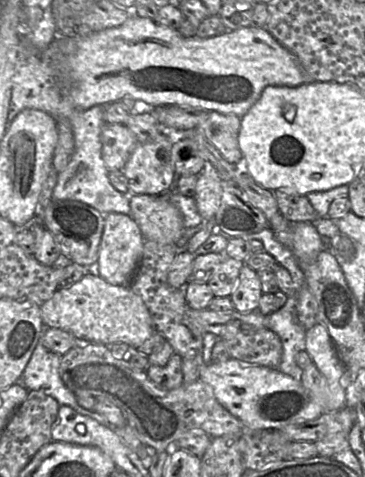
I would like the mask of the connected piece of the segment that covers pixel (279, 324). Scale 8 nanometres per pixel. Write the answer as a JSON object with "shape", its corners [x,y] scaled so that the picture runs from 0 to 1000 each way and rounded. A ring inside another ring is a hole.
{"shape":[[[789,623],[767,650],[726,662],[732,688],[759,700],[773,719],[773,751],[762,774],[822,797],[827,774],[811,761],[811,744],[836,734],[841,692],[816,673],[811,635],[811,623]]]}

